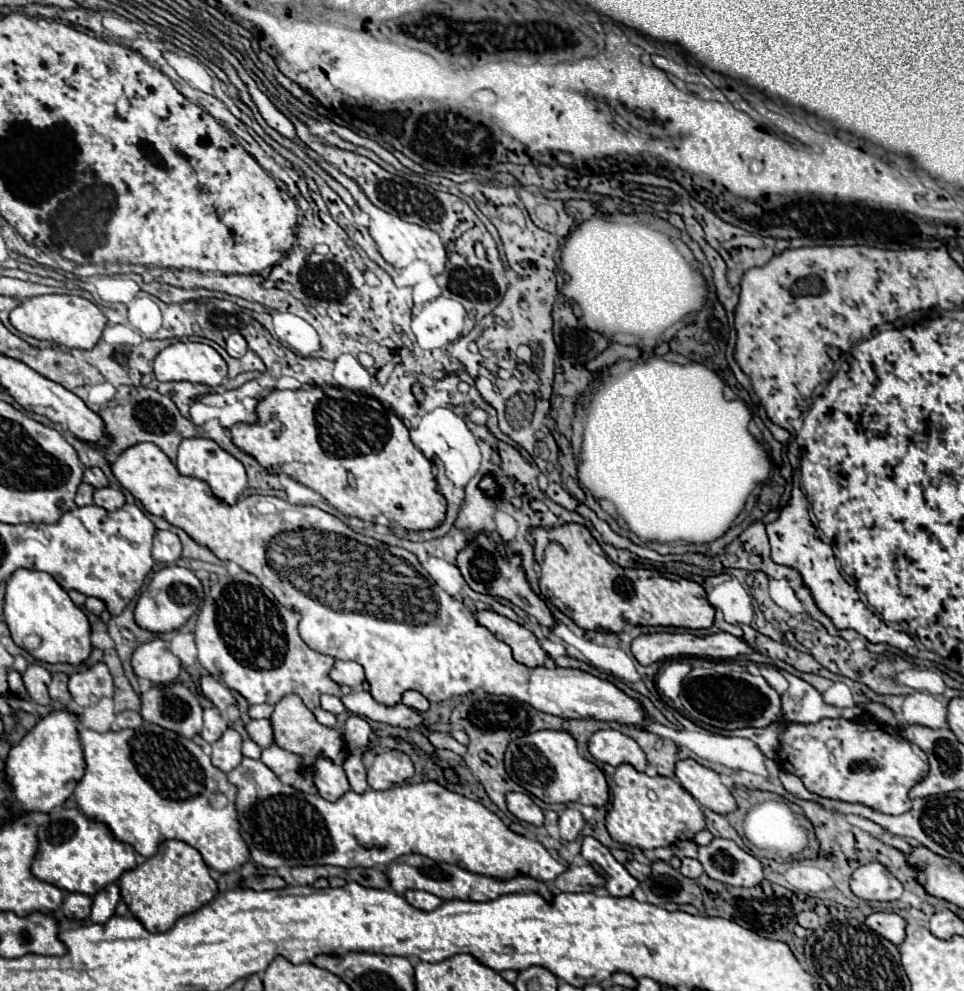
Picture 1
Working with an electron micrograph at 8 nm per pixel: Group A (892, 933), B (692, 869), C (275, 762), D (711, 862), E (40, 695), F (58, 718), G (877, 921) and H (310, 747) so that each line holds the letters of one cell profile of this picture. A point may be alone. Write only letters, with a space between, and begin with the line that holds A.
A G
B
C
D
E
F
H

